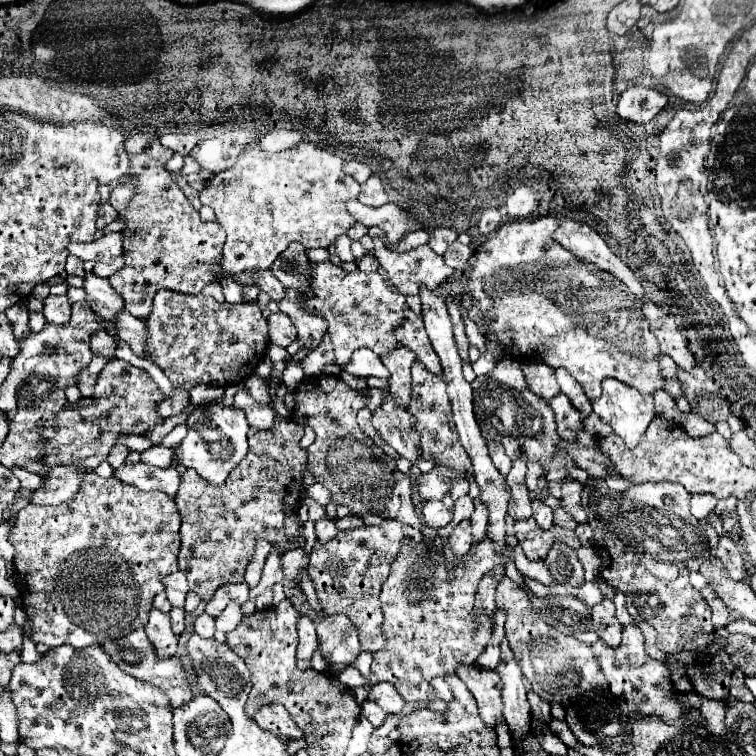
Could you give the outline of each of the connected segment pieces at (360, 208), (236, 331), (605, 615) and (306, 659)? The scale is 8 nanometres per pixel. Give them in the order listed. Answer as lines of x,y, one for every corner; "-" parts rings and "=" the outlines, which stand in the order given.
350,200
350,204
346,204
350,216
364,224
366,228
378,226
380,230
384,230
384,234
388,236
388,240
392,244
396,244
400,238
406,236
406,232
414,232
418,228
424,228
412,214
408,214
406,210
398,208
396,204
384,204
378,208
370,208
360,204
358,200
=
160,290
146,318
146,356
168,376
174,388
190,390
198,384
234,386
254,374
268,348
266,318
256,302
218,304
204,294
180,294
=
604,600
592,608
592,622
600,640
610,648
618,648
622,638
622,624
614,616
612,600
=
302,616
298,620
298,636
300,636
300,644
298,644
298,654
296,654
296,660
298,660
298,668
300,670
308,670
310,668
310,658
312,654
316,652
316,628
314,628
314,622
306,616

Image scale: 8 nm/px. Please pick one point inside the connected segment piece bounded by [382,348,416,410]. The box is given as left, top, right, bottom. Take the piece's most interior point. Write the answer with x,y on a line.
399,363

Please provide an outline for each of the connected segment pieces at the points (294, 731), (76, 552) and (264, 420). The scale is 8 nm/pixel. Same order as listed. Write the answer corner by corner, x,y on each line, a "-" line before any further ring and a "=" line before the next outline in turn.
266,704
266,706
262,706
254,714
254,720
258,722
260,728
270,730
280,740
302,738
302,732
298,730
298,726
294,724
294,720
290,718
290,714
286,712
286,708
282,704
=
94,470
86,472
78,492
74,494
72,500
60,504
60,506
34,506
28,504
26,508
22,508
16,516
16,526
10,532
10,542
16,548
14,554
14,580
16,586
20,590
22,596
22,606
28,614
28,620
32,622
32,640
34,642
42,642
48,648
56,648
62,644
70,644
74,648
86,648
92,644
106,644
110,640
118,640
138,628
144,628
148,624
148,612
152,610
152,600
158,592
164,590
164,584
160,582
162,576
168,576
178,570
178,550
180,550
180,516
178,516
178,508
174,504
174,500
170,496
166,496
160,490
138,490
130,484
122,484
118,478
100,478
=
240,390
234,396
234,408
242,410
246,414
248,424
250,424
252,430
266,432
266,430
270,430
276,424
276,412
274,412
274,408
266,406
266,404
258,404
256,400
252,400
248,396
246,390

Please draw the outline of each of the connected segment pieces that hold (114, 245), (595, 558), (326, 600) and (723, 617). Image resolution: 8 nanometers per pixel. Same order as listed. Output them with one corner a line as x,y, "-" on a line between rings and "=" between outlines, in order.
120,234
102,236
100,240
94,240
90,244
78,244
74,248
74,254
80,260
92,260
92,262
110,264
116,256
122,254
122,238
120,238
=
593,547
578,548
576,553
584,568
584,579
594,581
600,572
600,555
=
384,520
378,526
362,526
362,528
354,528
354,530
346,530
346,532
338,532
338,536
326,544
316,544
312,548
310,554
310,576
318,594
318,602
322,606
322,610
326,614
346,614
352,624
358,628
360,632
360,648
366,652
378,652
384,646
384,636
382,636
382,606
380,606
380,590
382,590
382,582
388,578
390,574
390,564
394,562
394,558
398,556
402,544
408,544
410,540
422,542
422,532
414,530
410,526
404,526
396,520
=
704,586
704,588
700,590
700,594
702,594
702,598
708,602
708,606
712,608
712,624
714,624
716,628
726,626
726,624
728,624
728,608
726,608
726,604
714,594
714,590
712,590
710,586

